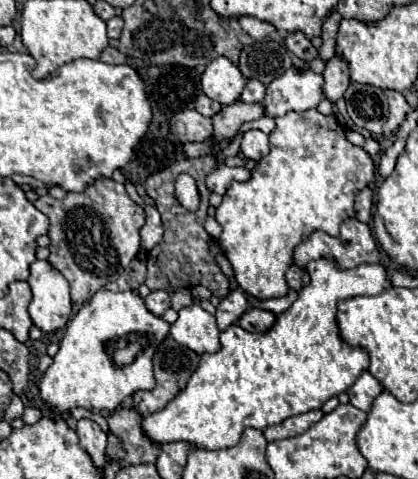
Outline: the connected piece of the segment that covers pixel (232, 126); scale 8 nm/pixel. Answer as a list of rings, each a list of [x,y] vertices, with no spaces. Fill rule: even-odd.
[[[236,101],[232,105],[226,105],[220,113],[212,117],[214,121],[214,139],[230,139],[238,133],[240,125],[246,121],[254,121],[264,117],[264,105],[262,103],[244,103]]]

